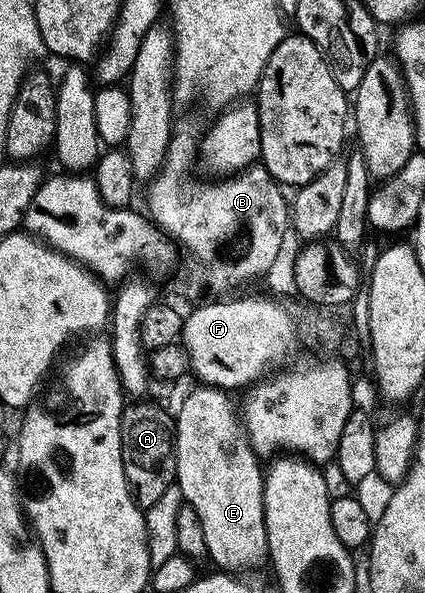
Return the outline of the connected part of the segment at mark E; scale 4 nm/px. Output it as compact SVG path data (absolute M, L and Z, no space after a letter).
M195 385L195 390L187 396L176 410L174 431L174 455L176 456L176 490L183 494L185 505L196 508L200 515L200 525L204 528L204 541L208 543L209 561L226 572L246 572L254 570L268 558L268 536L264 524L264 470L258 462L250 442L246 439L239 411L230 403L231 395L217 386Z

